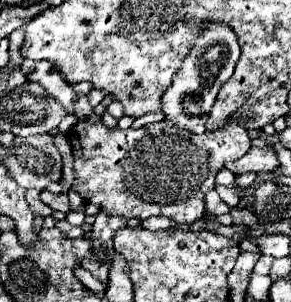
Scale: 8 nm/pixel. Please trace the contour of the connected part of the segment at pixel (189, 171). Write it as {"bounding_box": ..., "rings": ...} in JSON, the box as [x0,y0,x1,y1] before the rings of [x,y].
{"bounding_box":[20,59,252,225],"rings":[[[24,59],[20,71],[34,83],[40,83],[54,99],[58,99],[64,109],[70,115],[76,115],[76,125],[66,133],[70,145],[72,145],[72,155],[74,155],[74,173],[76,179],[72,181],[72,189],[86,201],[92,203],[100,209],[104,209],[108,215],[122,215],[122,217],[138,217],[138,219],[146,219],[150,215],[164,215],[172,221],[176,221],[178,225],[188,223],[192,225],[194,221],[204,217],[204,195],[208,191],[214,189],[214,179],[216,173],[228,163],[228,161],[236,161],[240,159],[252,145],[250,145],[250,137],[248,137],[248,129],[240,123],[242,117],[232,119],[228,125],[224,125],[224,129],[218,131],[206,131],[204,135],[196,135],[196,133],[188,133],[176,125],[172,125],[170,121],[160,121],[160,123],[152,123],[148,127],[140,127],[140,129],[108,129],[100,117],[94,115],[88,97],[86,95],[78,95],[72,85],[64,83],[64,79],[60,77],[60,71],[56,69],[56,65],[48,63],[48,61],[28,61]]]}

